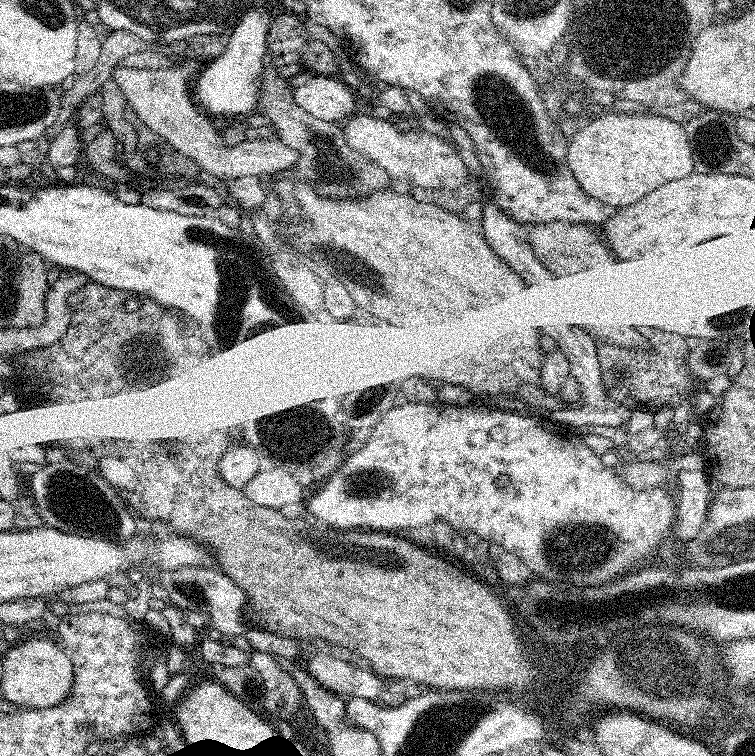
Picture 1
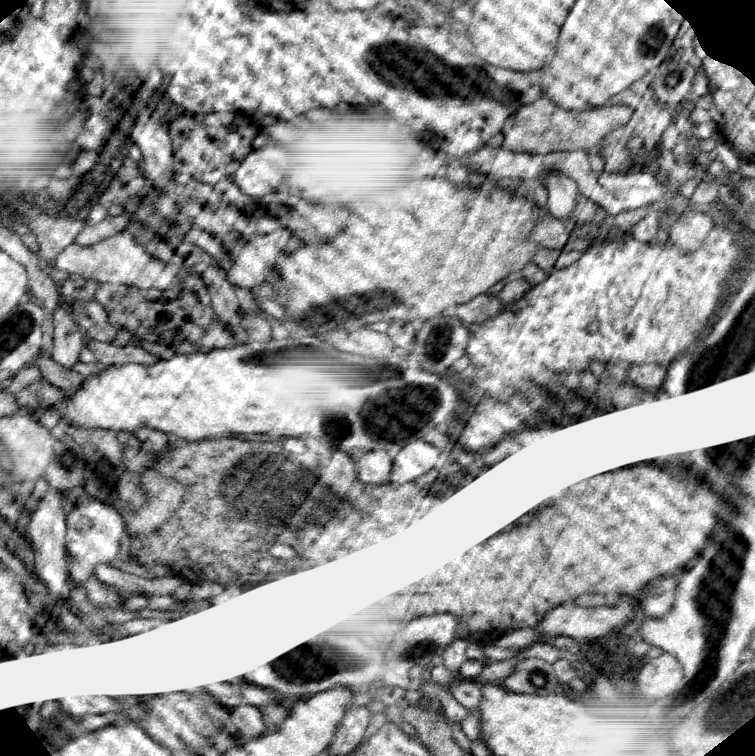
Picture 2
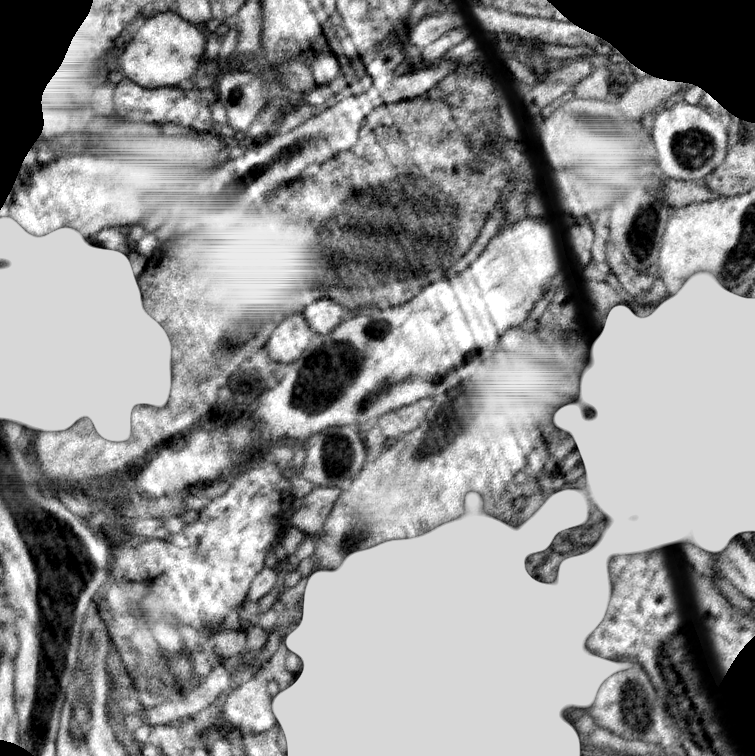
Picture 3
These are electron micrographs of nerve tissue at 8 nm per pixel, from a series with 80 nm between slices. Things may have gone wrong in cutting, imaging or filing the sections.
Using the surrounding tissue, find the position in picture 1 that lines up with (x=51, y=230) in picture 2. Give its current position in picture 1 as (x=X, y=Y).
(x=124, y=34)

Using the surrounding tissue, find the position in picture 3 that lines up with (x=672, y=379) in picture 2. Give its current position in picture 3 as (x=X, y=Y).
(x=100, y=543)

